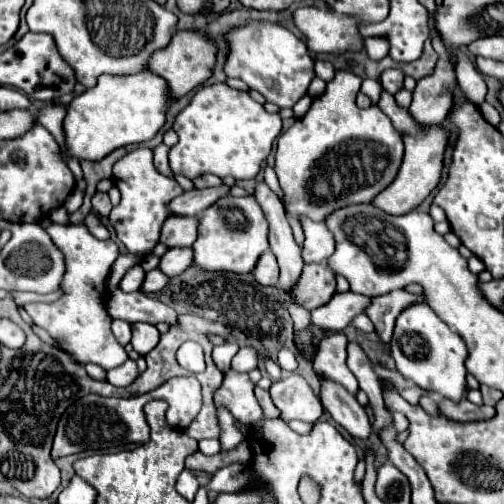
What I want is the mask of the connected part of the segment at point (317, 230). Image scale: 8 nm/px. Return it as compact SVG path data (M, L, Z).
M304 220L304 236L304 262L324 262L328 256L334 254L336 242L326 224L314 224L310 220Z

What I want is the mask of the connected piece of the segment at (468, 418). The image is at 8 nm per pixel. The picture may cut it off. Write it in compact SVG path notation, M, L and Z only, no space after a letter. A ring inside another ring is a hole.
M440 400L440 410L444 416L458 420L458 422L480 422L480 420L488 420L494 416L494 408L476 406L468 400L462 400L458 404L454 404L450 400Z

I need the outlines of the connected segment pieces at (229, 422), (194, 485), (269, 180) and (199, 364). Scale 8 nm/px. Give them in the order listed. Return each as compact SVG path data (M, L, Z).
M218 408L218 422L220 422L220 446L222 450L230 450L232 446L238 446L244 440L244 434L238 430L236 420L232 414L228 414L228 408Z
M184 469L177 479L175 488L184 498L186 498L186 500L192 502L200 485L198 480L196 480L195 475L192 474L190 470Z
M266 166L264 169L264 181L266 184L268 184L269 188L276 192L278 194L278 197L280 198L280 201L284 204L284 193L282 192L282 189L280 188L279 181L277 178L277 175L274 171L273 167Z
M184 342L180 346L180 352L176 354L176 360L182 368L186 368L190 372L204 370L204 352L202 352L202 346L196 342Z

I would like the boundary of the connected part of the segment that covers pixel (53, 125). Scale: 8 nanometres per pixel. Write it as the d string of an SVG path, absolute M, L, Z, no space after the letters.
M52 104L40 108L34 116L36 124L42 124L46 130L50 130L60 146L64 144L64 132L62 132L64 114L66 114L66 108L62 104Z

